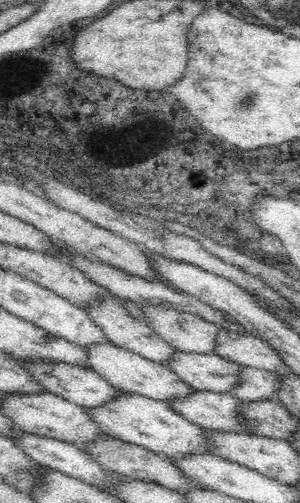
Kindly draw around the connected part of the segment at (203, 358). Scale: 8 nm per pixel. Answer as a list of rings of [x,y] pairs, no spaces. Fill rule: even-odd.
[[[177,351],[167,366],[196,391],[229,393],[240,382],[243,367],[215,352],[208,354]]]

